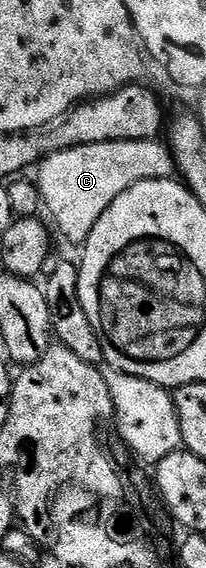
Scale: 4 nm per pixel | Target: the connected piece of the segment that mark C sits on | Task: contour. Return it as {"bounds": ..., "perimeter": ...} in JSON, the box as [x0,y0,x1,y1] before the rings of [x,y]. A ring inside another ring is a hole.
{"bounds":[37,140,173,244],"perimeter":[[[122,140],[121,142],[97,142],[66,148],[44,156],[37,165],[37,183],[43,199],[45,212],[55,223],[54,231],[64,236],[71,244],[87,243],[97,218],[137,182],[146,180],[170,180],[173,176],[173,161],[170,151],[162,143],[149,140]]]}

